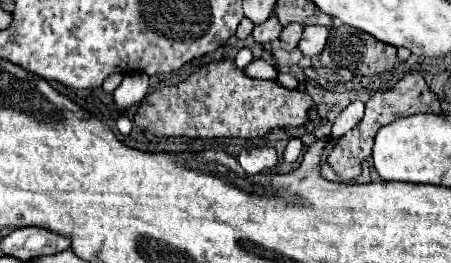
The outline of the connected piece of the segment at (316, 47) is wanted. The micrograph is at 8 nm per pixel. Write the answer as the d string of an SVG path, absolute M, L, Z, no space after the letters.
M306 26L304 28L304 36L302 36L298 48L308 58L318 56L324 50L326 38L328 38L328 28L324 28L324 26Z

